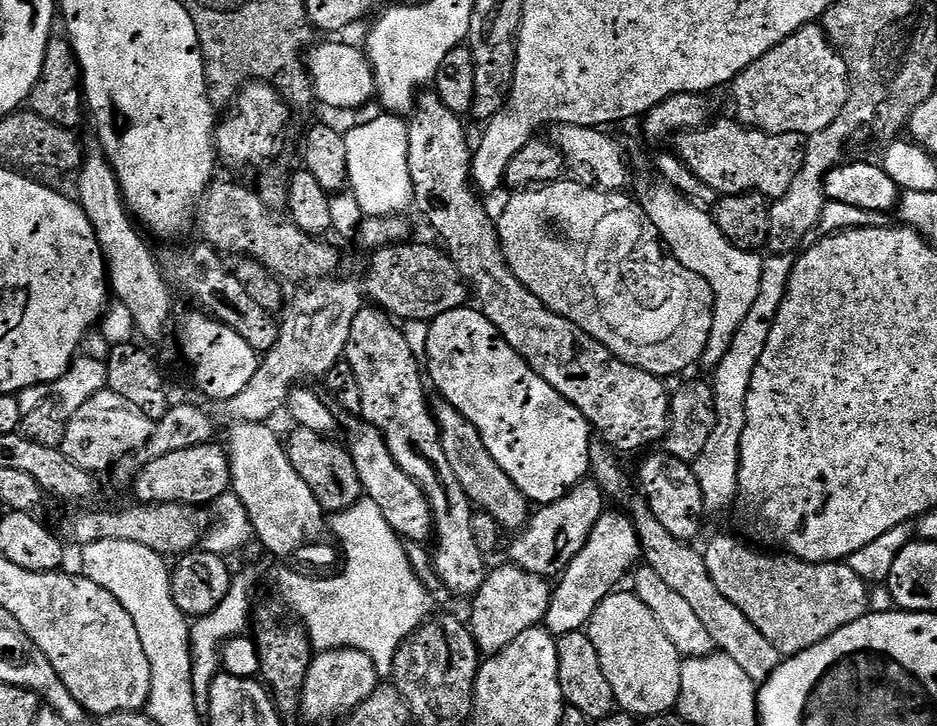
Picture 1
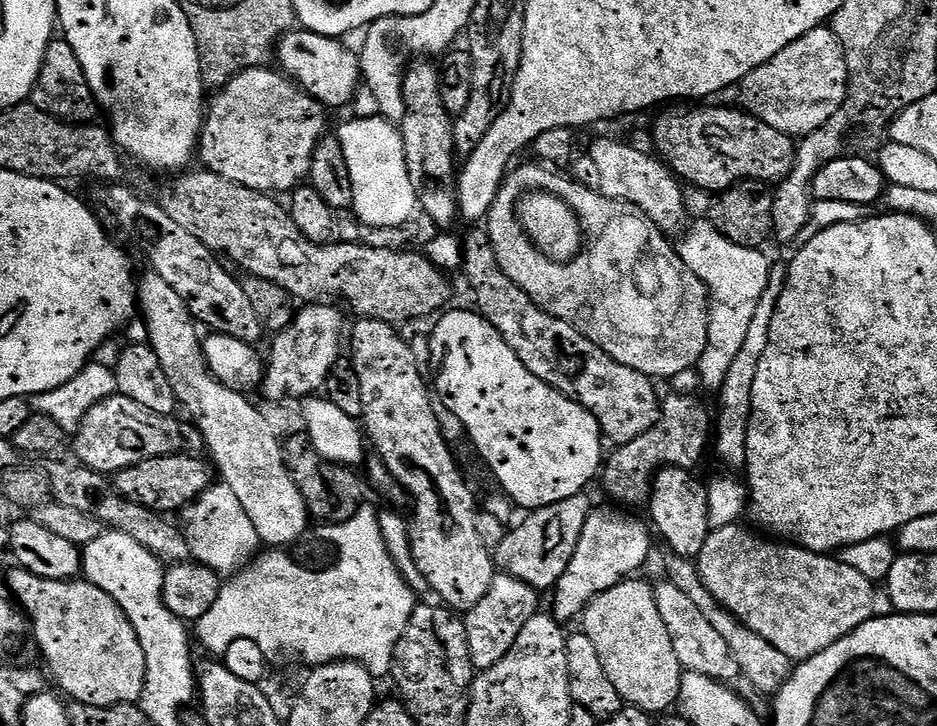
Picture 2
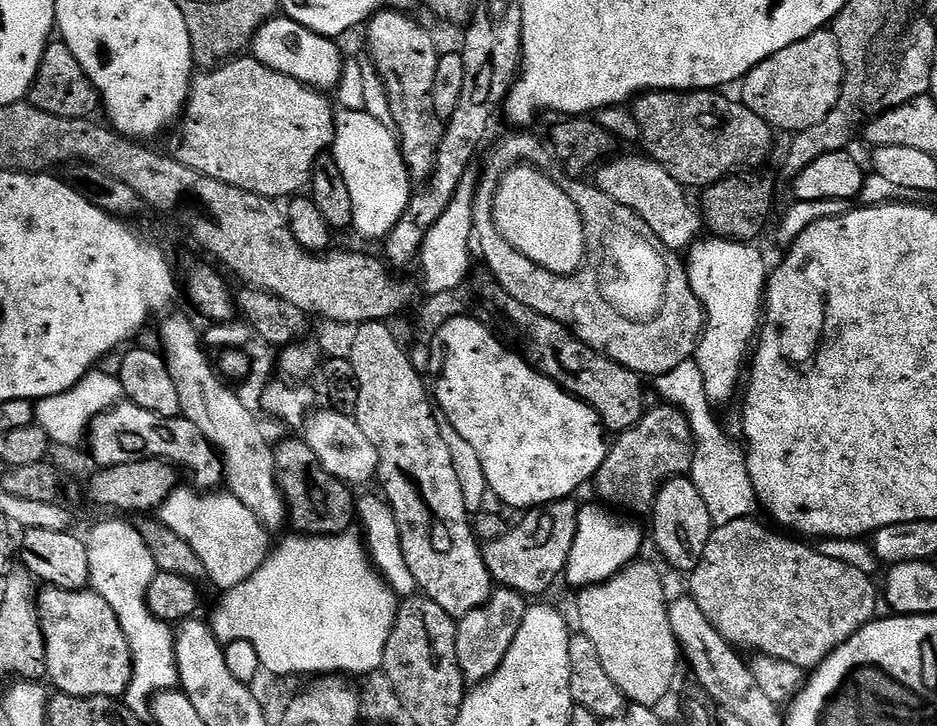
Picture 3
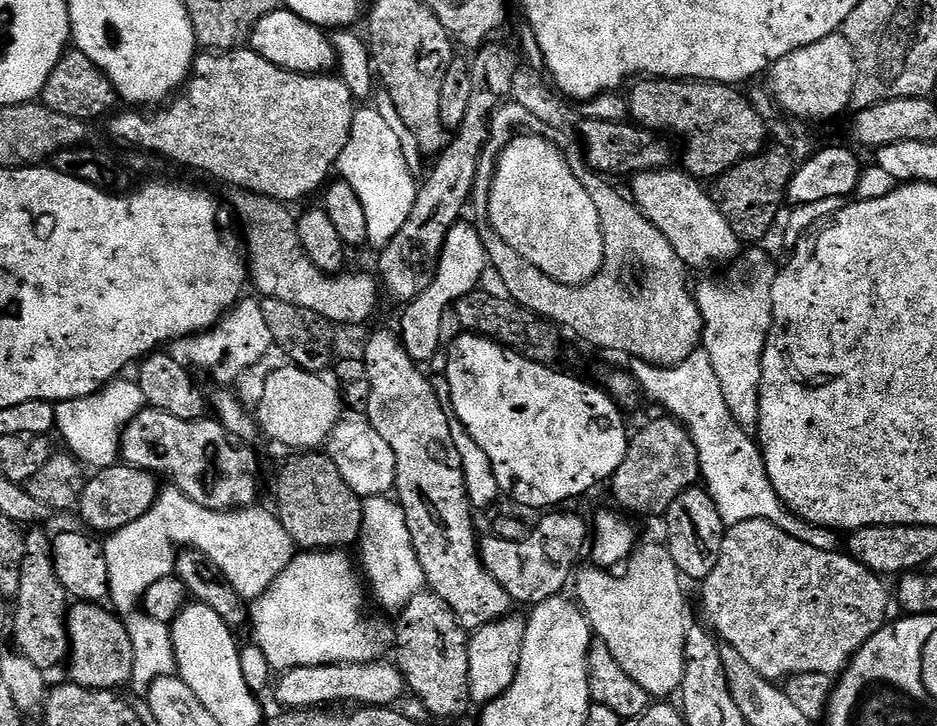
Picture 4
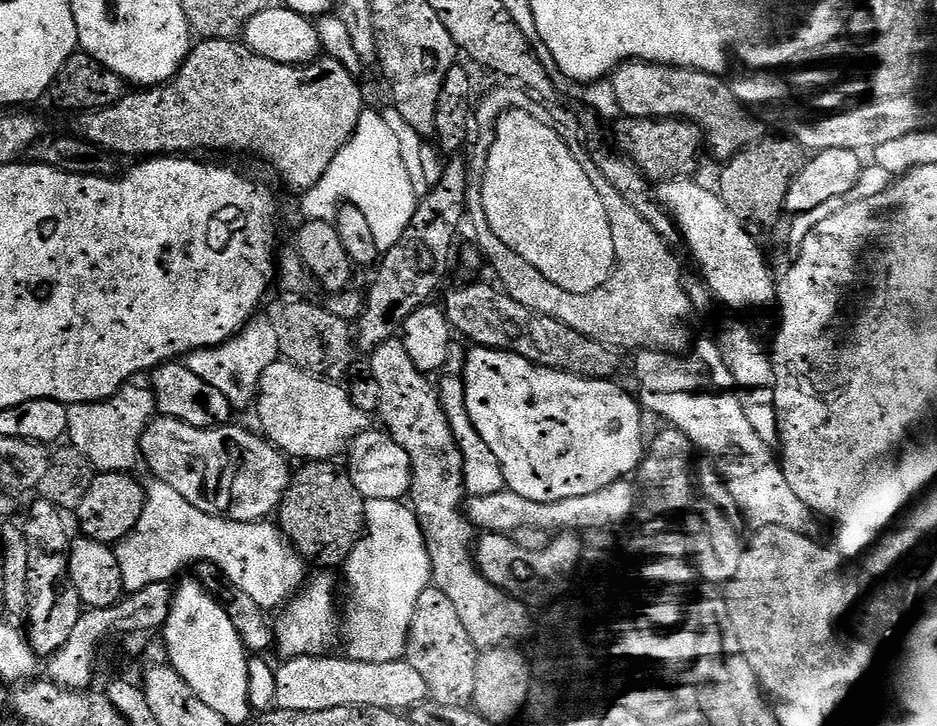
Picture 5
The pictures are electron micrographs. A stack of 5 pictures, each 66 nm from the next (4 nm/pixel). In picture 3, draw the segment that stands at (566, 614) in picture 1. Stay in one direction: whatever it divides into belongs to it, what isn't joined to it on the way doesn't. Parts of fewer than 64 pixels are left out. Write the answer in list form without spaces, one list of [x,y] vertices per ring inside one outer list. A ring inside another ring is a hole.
[[[592,504],[580,508],[578,534],[574,538],[574,546],[566,569],[566,580],[569,580],[576,590],[613,580],[619,572],[624,571],[639,557],[636,555],[643,550],[644,540],[646,544],[646,532],[643,532],[634,521],[627,520],[632,518],[627,515],[615,516],[611,512],[613,509],[608,508],[595,508]]]

